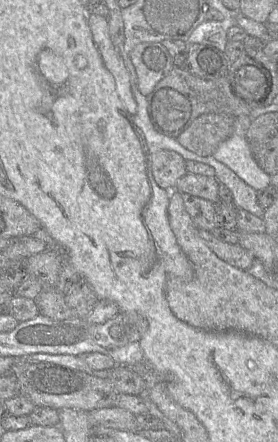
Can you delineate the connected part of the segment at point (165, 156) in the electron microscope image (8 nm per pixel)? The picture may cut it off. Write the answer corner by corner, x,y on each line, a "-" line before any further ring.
162,150
155,152
150,155
150,166
152,170
153,177
157,185
166,190
168,195
169,191
175,192
175,185
177,181
187,174
186,170
186,160
174,151

